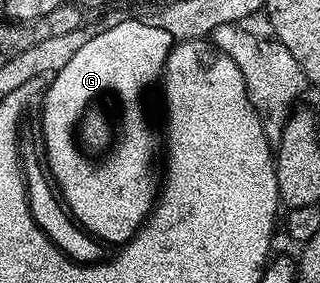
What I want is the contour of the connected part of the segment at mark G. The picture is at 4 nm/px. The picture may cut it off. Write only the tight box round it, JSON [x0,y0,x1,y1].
[25,17,173,264]

